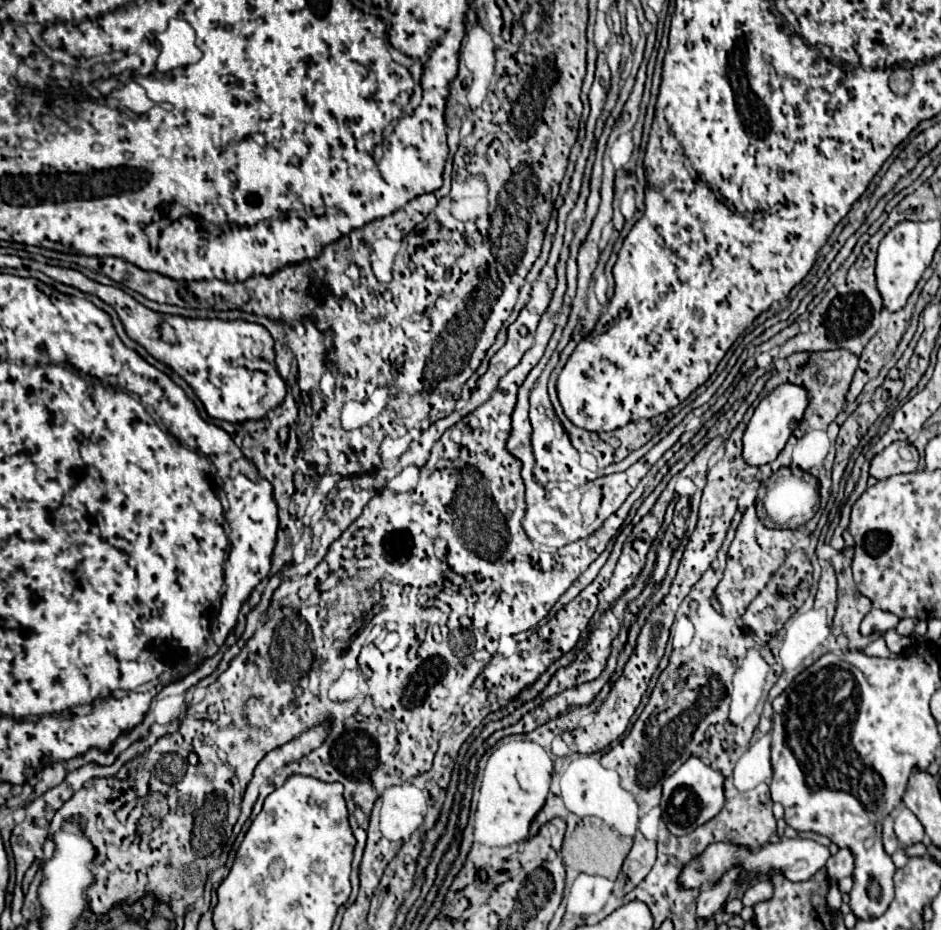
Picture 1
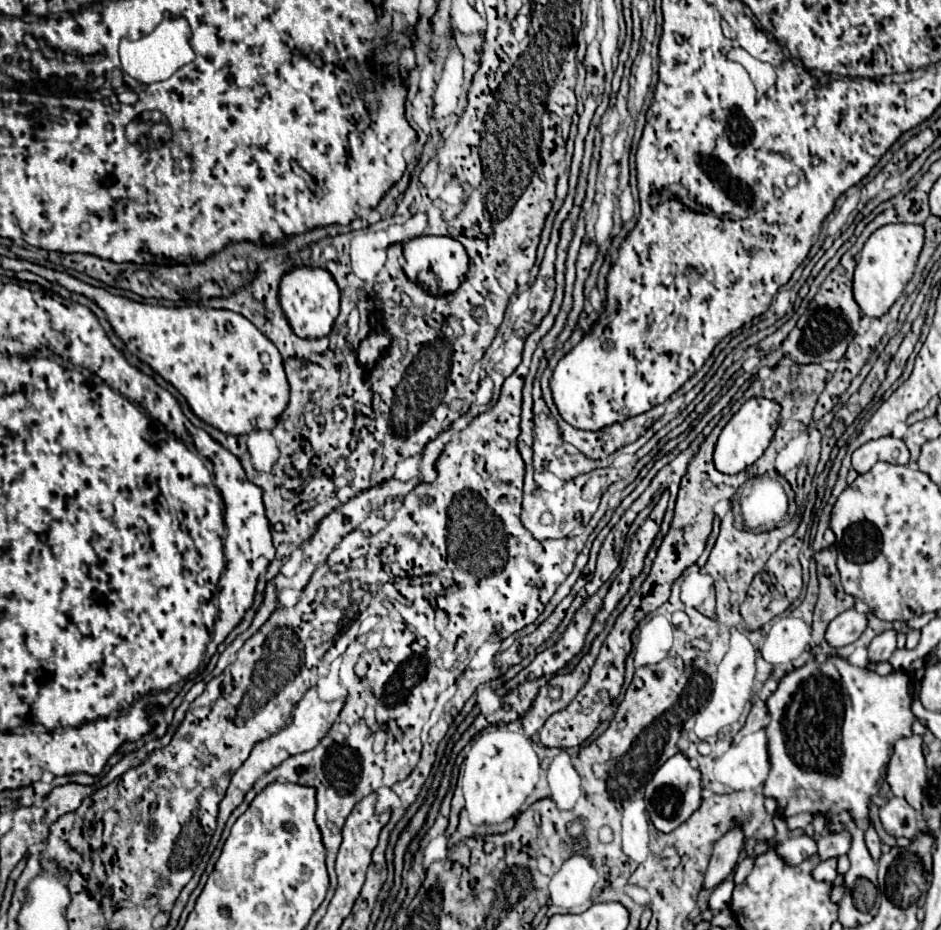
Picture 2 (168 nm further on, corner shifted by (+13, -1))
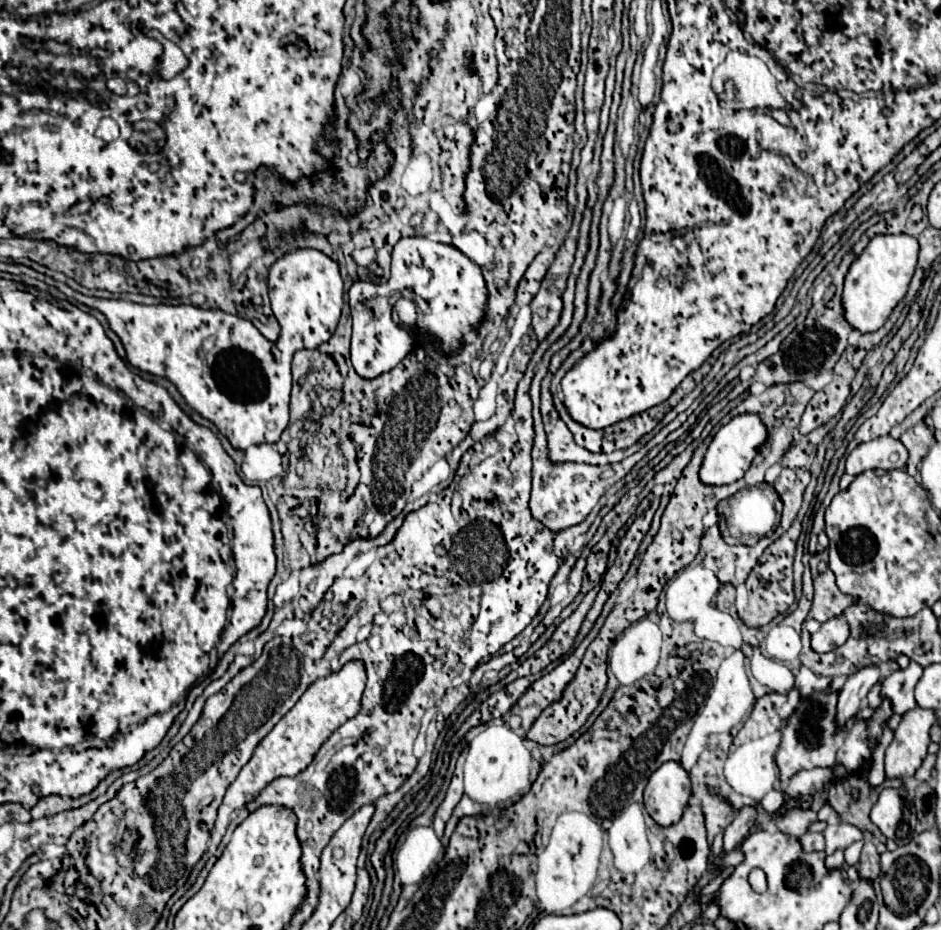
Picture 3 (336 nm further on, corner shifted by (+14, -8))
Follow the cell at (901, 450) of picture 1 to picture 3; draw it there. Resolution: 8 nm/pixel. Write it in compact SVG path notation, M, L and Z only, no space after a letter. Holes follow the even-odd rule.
M881 436L877 440L859 444L847 456L845 472L851 476L857 476L871 468L895 470L895 468L905 468L905 464L907 464L907 448L891 436Z

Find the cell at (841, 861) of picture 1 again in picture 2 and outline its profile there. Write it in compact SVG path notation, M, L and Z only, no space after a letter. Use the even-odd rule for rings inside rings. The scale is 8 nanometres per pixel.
M824 833L818 839L818 855L822 861L846 855L850 849L850 833Z

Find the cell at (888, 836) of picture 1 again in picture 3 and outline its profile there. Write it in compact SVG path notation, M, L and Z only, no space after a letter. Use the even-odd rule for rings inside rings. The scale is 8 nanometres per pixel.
M865 842L863 850L861 850L859 874L867 880L875 880L879 876L879 852L873 846L873 842Z

